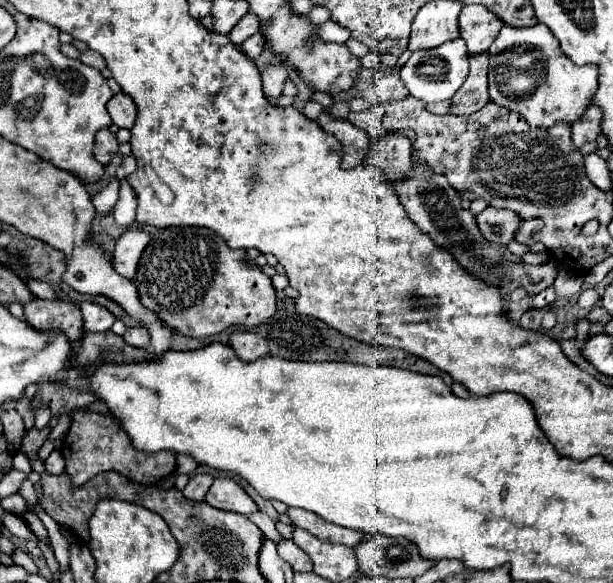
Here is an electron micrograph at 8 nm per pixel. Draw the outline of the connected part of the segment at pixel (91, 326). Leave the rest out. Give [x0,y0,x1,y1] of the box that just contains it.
[81,303,115,333]

